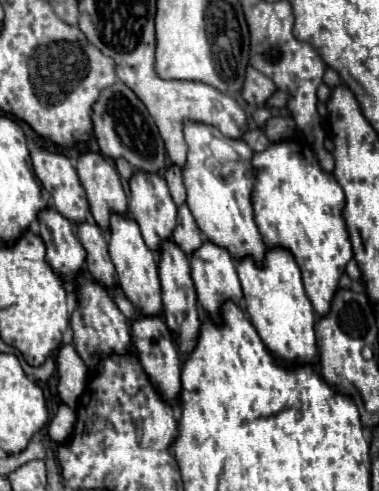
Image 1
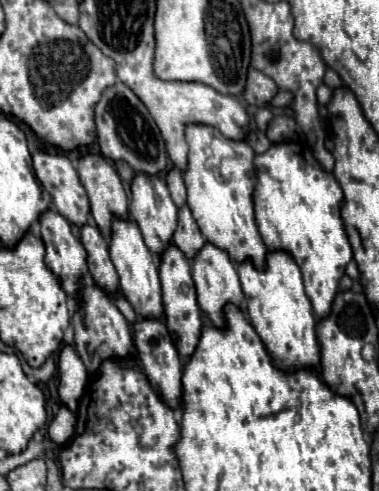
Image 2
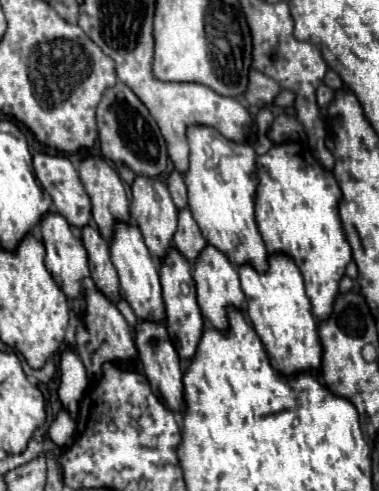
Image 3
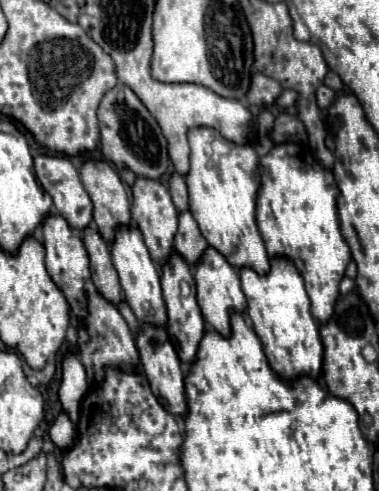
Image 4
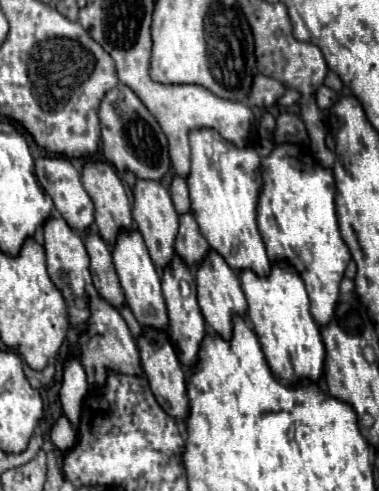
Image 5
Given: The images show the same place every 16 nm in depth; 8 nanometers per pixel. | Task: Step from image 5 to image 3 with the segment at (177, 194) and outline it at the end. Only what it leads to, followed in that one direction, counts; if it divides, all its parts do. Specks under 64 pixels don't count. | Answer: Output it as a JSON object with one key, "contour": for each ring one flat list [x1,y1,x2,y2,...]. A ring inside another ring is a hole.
{"contour":[[172,172,170,178,168,178,168,188,170,188,170,194,172,194,172,200,176,204,178,210,184,210,188,208,188,190,186,190,186,184,184,184,184,178,180,172]]}

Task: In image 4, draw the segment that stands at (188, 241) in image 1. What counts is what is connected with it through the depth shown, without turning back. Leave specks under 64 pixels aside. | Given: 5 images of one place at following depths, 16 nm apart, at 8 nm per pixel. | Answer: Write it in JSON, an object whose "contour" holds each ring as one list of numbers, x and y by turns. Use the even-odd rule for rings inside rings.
{"contour":[[182,212,180,224,178,224,178,234,174,238,174,250,190,266,196,266,196,260,200,260,200,256,204,256,204,248,208,248,208,242,200,234,196,220,192,218,190,212]]}

